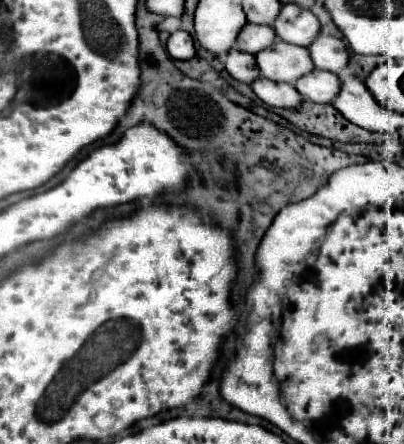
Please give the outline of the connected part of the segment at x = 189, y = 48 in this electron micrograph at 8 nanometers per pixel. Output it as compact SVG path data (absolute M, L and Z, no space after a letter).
M174 31L168 39L168 53L172 59L192 59L196 55L196 49L194 49L194 41L192 37L186 33L186 31Z

